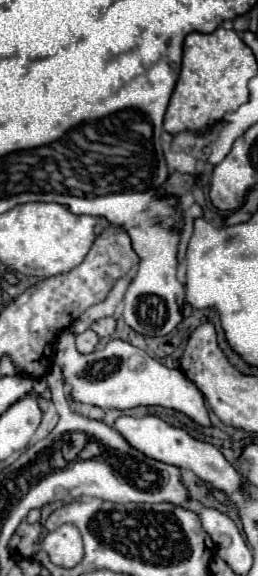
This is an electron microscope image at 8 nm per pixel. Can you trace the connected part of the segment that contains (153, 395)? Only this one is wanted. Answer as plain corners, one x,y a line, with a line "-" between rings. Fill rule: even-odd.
64,334
56,342
54,362
60,364
66,382
72,386
72,398
76,402
100,406
104,410
130,410
136,406
162,406
186,414
200,426
210,426
208,410
200,390
176,368
166,368
158,360
150,358
144,350
122,342
110,340
106,348
90,354
80,354
74,346
74,336

